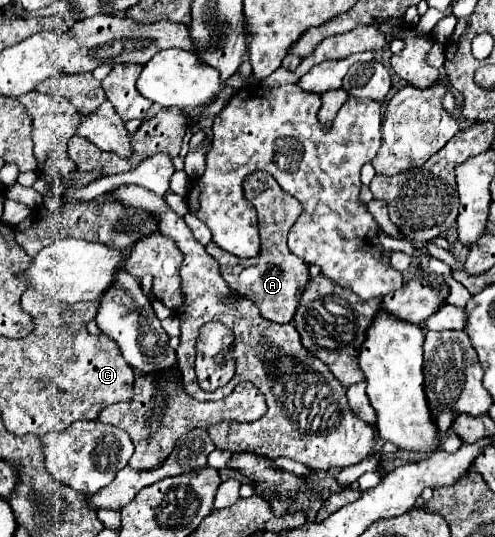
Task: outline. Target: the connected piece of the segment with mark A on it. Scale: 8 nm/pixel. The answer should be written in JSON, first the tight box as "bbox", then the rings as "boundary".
{"bbox":[206,173,308,323],"boundary":[[[254,173],[244,181],[244,195],[256,207],[260,223],[260,253],[252,259],[238,259],[232,253],[226,253],[214,243],[206,245],[206,251],[218,261],[222,277],[226,283],[240,295],[250,297],[258,307],[262,317],[274,323],[290,323],[294,309],[298,305],[298,293],[306,287],[308,265],[290,253],[286,245],[286,233],[300,213],[300,205],[294,197],[284,193],[268,173]]]}

